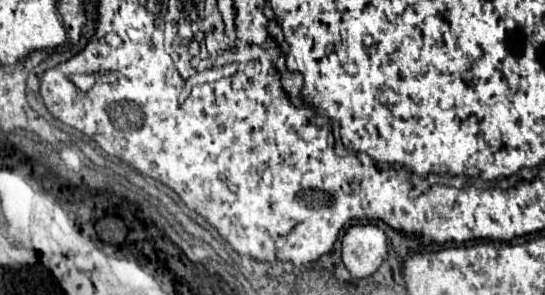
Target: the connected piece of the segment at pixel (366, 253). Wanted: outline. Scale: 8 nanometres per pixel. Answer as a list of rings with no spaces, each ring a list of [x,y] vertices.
[[[352,226],[342,238],[342,262],[354,278],[372,276],[386,254],[386,236],[378,226]]]

